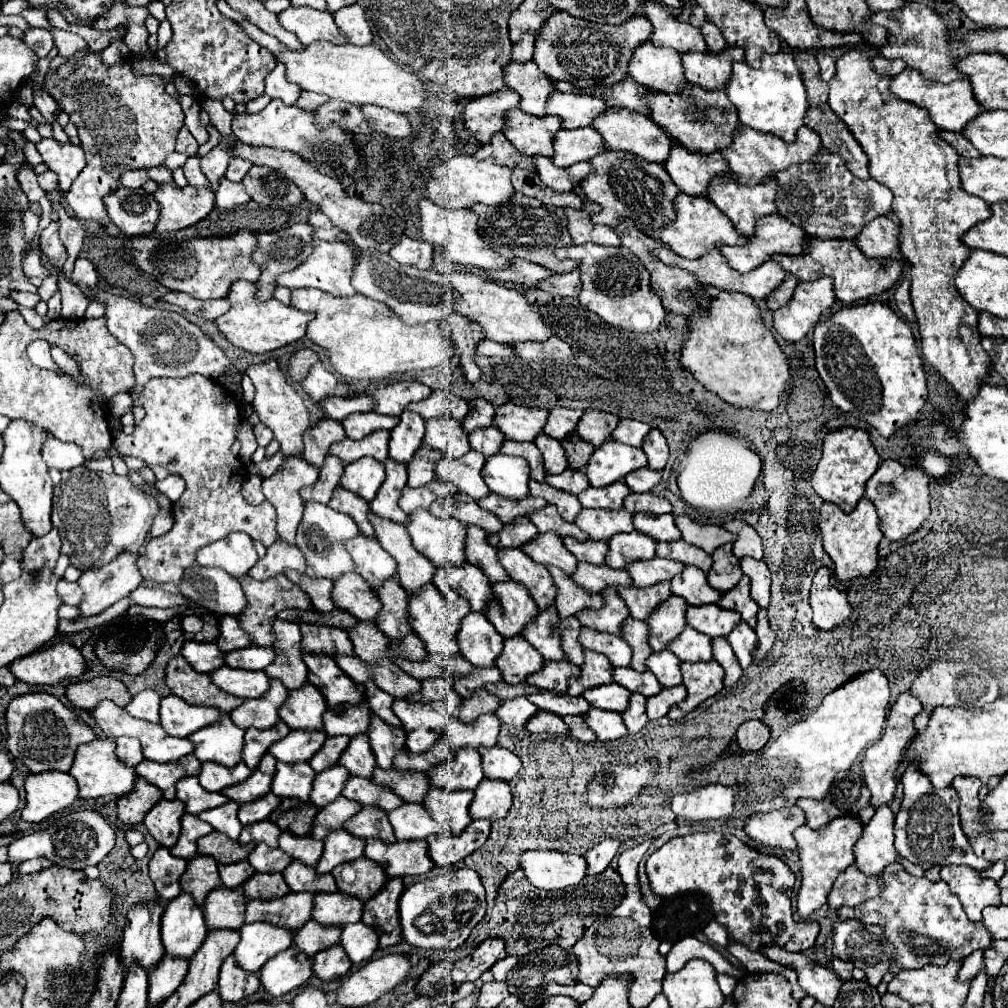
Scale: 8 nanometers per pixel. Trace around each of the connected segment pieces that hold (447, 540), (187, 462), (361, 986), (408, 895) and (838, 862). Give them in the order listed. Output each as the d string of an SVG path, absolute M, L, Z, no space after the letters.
M429 511L409 515L407 531L413 547L433 565L461 567L467 563L465 539L467 529L453 517L433 517Z
M189 375L183 379L155 377L155 379L149 379L149 383L145 383L141 403L143 403L143 409L147 411L145 419L135 427L135 431L131 435L121 433L117 437L117 449L123 455L143 459L149 467L159 465L163 459L167 469L175 475L181 475L187 485L181 499L171 509L173 517L175 517L173 529L161 537L151 539L145 545L145 553L139 561L143 579L151 581L151 583L179 583L183 579L185 571L197 565L197 559L195 559L197 551L205 545L211 545L213 541L227 537L229 533L243 531L251 539L257 539L265 547L271 547L277 541L275 509L269 501L263 501L261 505L251 505L245 501L245 497L241 495L241 485L247 477L247 471L245 471L245 465L241 463L241 459L235 457L231 451L237 423L241 421L241 409L239 409L237 397L229 389L221 387L215 379L201 377L201 375Z
M385 955L369 961L359 971L345 977L337 991L337 1003L345 1007L365 1007L395 989L411 971L405 955Z
M457 869L407 887L399 901L403 941L421 949L443 949L455 941L455 949L467 941L471 929L485 915L485 889L473 869Z
M857 815L837 817L821 829L809 829L807 825L801 825L795 831L795 841L799 845L799 859L801 859L801 879L803 879L797 895L797 911L803 919L827 903L827 895L829 889L833 887L833 881L855 861L853 847L859 841L861 833L863 833L863 823Z

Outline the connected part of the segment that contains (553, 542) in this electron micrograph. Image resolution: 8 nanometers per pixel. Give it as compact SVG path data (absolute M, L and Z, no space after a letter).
M555 533L539 535L529 545L523 545L523 553L529 555L535 563L555 565L567 575L573 575L577 569L577 559L565 549L563 541Z

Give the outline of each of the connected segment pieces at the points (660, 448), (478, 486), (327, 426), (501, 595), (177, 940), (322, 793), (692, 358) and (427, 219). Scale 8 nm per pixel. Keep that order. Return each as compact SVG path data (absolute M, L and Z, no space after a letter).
M651 429L651 433L645 437L641 449L647 455L649 469L653 469L653 471L665 469L665 463L669 459L669 447L667 447L667 439L663 437L663 433L659 429Z
M469 451L465 457L457 461L449 461L449 457L441 459L437 465L437 475L457 487L459 493L469 495L479 501L489 495L489 489L481 477L481 469L485 465L485 457L477 451Z
M321 419L317 425L313 425L309 429L309 433L305 433L303 441L305 441L305 449L303 449L303 459L321 469L325 463L325 457L329 455L329 447L333 443L339 443L345 439L345 431L343 425L339 421L333 419Z
M495 583L493 597L497 597L497 601L493 601L493 609L485 615L505 639L519 637L523 629L539 615L533 597L525 587L521 587L521 583Z
M181 893L165 907L161 919L161 939L169 955L189 959L201 947L207 935L203 911L195 905L193 897Z
M335 765L333 769L325 769L325 773L317 773L313 781L311 803L319 809L333 803L341 795L347 779L349 779L349 771L341 765Z
M721 291L719 297L713 299L713 309L709 317L691 317L691 333L683 343L681 367L685 367L699 383L703 383L703 387L717 393L723 401L743 409L777 409L783 393L791 383L791 367L787 355L781 351L781 345L775 341L771 329L765 325L757 303L745 293Z
M423 199L419 203L419 215L421 215L421 237L429 241L431 245L439 245L443 249L443 255L447 261L461 263L461 265L473 265L477 269L507 269L511 267L511 261L507 261L503 255L495 253L485 245L477 231L477 215L473 211L453 211L453 209L441 209L433 201Z

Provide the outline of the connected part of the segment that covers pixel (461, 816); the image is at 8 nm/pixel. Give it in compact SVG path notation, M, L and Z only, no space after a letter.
M429 789L423 805L435 821L447 823L453 835L459 835L469 823L469 801L473 799L473 791L449 793L445 789Z

